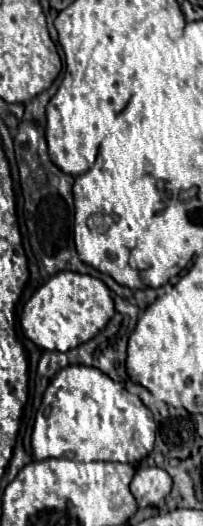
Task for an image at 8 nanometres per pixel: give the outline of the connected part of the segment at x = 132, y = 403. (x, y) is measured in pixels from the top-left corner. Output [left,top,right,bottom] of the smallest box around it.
[31,366,156,464]

